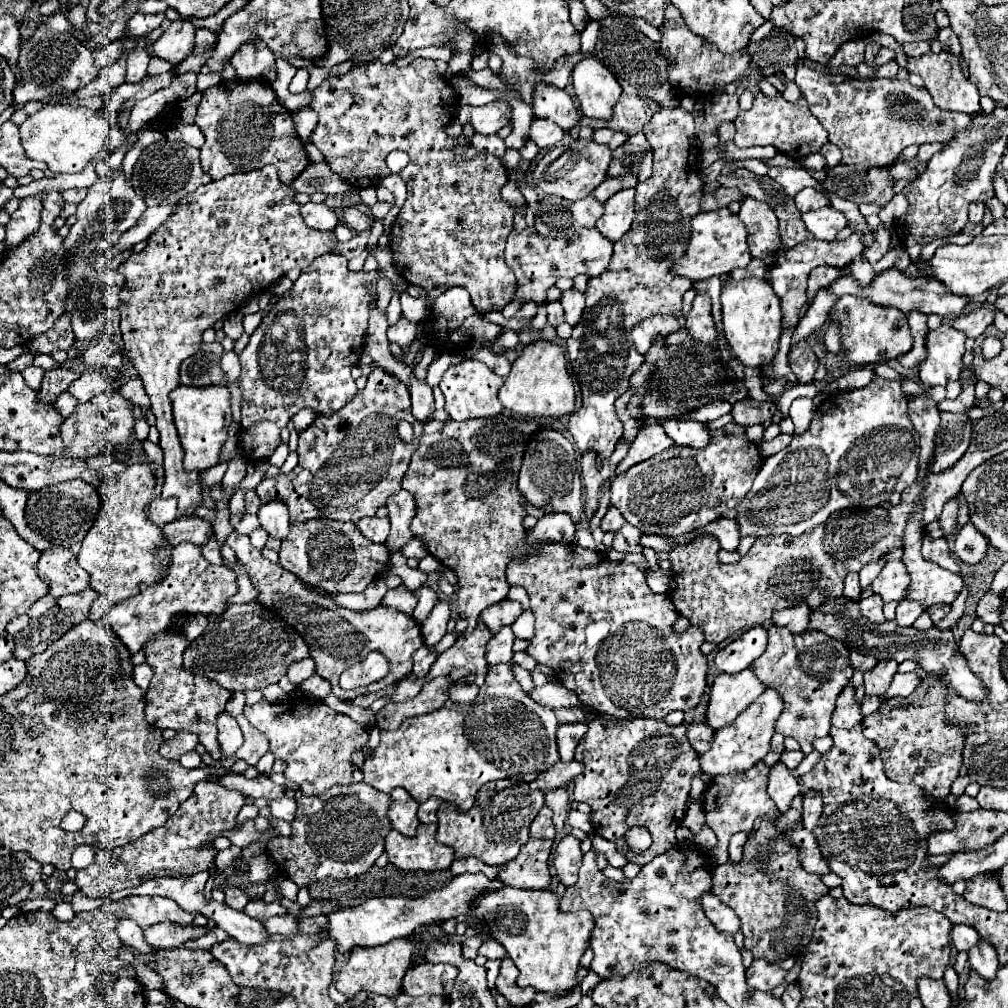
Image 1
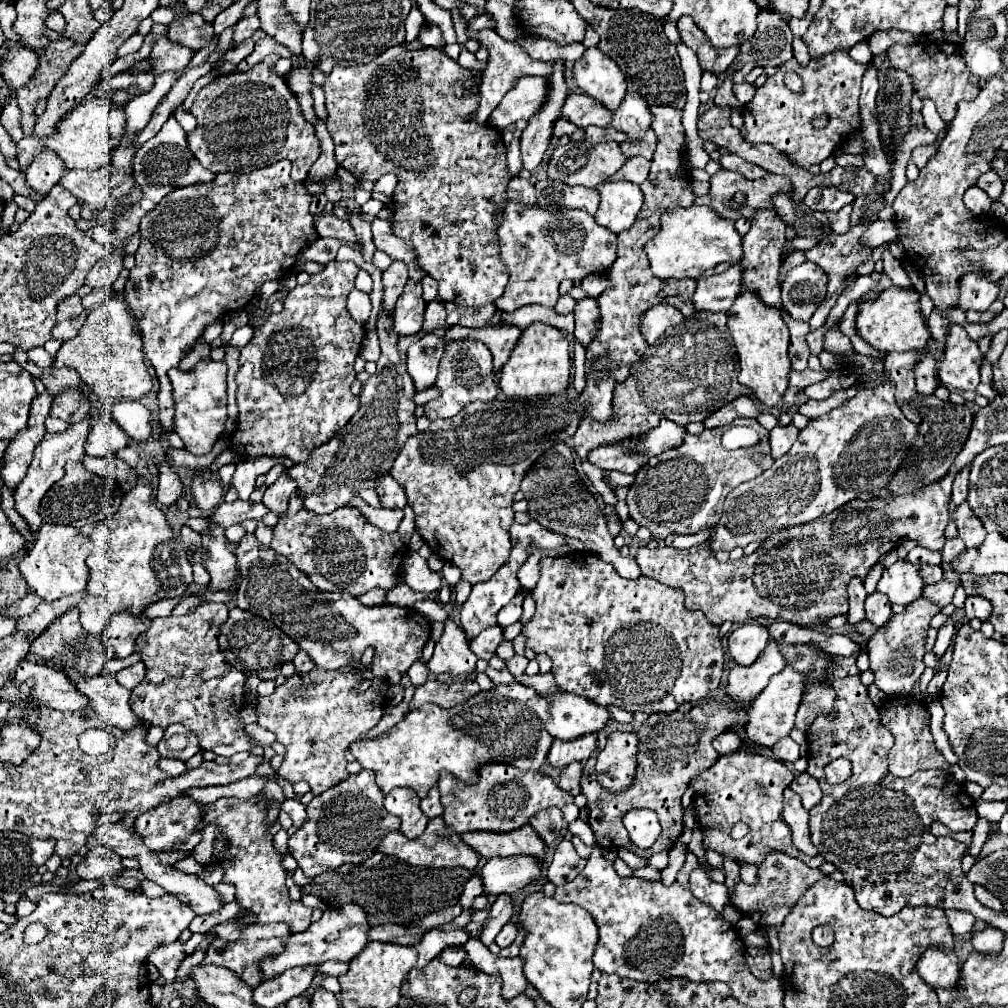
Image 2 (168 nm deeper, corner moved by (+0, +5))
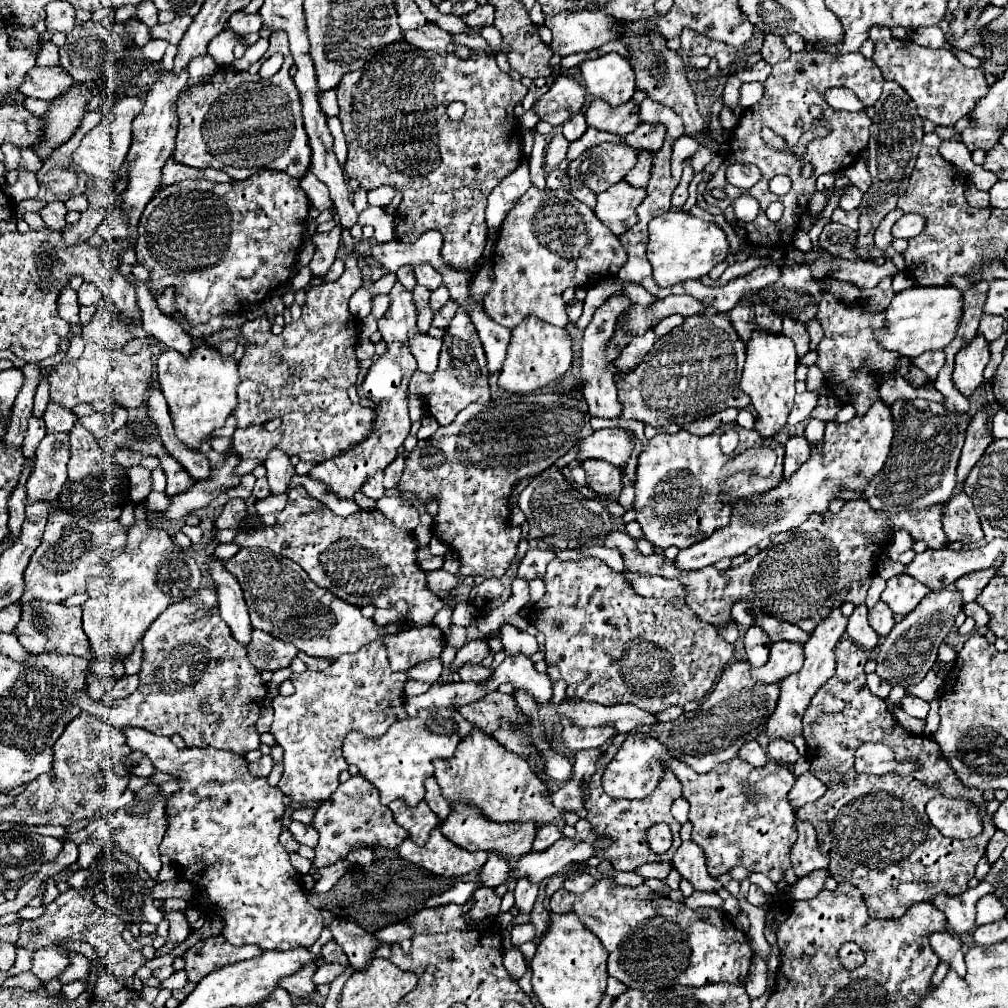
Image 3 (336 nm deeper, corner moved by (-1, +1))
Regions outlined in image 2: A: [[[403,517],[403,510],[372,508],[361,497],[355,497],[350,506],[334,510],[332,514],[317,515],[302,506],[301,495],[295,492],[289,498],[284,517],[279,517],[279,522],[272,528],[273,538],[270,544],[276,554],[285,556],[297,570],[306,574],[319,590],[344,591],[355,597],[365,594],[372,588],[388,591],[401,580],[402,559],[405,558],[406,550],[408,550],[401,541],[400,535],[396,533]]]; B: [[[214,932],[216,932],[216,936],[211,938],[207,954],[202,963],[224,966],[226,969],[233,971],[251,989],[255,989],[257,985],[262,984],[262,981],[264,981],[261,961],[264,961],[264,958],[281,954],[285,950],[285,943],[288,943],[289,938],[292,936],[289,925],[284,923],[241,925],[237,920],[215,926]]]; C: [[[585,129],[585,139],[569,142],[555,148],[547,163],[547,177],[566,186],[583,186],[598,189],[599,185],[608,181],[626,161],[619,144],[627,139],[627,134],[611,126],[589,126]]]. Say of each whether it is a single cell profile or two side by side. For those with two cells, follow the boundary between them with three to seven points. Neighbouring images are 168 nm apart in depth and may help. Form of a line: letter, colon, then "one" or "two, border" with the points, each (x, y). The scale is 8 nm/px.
A: two, border (350, 505), (353, 505), (366, 521), (385, 531), (395, 532)
B: two, border (241, 925), (239, 927), (239, 935), (232, 940), (216, 936)
C: two, border (585, 139), (593, 143), (612, 140), (618, 144)

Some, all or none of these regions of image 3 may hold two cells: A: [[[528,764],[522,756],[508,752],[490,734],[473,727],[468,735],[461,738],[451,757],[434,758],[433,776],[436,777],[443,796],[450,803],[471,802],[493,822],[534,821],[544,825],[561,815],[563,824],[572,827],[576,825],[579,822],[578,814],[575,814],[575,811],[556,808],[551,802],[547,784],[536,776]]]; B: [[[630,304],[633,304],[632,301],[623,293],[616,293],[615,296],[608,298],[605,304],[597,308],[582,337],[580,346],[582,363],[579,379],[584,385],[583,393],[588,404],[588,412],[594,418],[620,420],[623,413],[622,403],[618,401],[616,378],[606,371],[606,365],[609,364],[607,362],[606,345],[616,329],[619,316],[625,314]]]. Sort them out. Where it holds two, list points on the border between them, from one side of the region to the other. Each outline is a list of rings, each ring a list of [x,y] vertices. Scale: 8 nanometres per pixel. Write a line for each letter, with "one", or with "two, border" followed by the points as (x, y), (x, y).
A: one
B: one

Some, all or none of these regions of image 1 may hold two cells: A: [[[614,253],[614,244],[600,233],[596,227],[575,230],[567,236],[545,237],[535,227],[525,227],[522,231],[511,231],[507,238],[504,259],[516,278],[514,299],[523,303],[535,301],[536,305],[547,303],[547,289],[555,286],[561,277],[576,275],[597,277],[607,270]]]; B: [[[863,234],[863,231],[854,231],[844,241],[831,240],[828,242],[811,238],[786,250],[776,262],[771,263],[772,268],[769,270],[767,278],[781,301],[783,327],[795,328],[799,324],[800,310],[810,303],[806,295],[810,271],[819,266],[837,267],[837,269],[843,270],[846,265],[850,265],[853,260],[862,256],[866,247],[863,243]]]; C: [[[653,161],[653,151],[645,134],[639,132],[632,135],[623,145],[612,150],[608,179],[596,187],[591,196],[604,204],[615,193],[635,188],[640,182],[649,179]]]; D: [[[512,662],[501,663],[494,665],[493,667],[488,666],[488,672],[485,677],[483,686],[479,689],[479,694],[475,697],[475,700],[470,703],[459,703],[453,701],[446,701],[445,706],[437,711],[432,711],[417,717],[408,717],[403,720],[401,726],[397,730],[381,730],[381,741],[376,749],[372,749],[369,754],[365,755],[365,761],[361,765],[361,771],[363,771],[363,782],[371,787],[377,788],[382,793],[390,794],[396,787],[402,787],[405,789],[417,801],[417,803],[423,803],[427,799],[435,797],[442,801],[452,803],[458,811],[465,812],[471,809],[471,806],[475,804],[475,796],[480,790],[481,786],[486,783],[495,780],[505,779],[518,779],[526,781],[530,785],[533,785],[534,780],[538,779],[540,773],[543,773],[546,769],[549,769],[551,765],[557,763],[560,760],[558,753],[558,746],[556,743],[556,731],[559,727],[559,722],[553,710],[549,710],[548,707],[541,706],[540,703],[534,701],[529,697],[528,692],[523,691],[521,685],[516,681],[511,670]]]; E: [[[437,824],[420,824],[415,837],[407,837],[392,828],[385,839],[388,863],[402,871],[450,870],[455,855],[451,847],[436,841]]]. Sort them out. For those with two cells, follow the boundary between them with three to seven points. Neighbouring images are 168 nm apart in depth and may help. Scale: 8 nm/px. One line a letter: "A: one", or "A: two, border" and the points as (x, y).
A: one
B: one
C: two, border (608, 177), (633, 173), (639, 182)
D: one
E: one

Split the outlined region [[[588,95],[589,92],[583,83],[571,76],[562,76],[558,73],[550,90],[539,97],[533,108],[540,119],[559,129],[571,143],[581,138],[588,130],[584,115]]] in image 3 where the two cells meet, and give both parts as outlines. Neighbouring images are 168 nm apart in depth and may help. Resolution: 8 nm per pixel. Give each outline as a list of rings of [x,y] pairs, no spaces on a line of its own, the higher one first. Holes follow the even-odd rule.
[[[558,73],[550,90],[539,97],[533,108],[540,119],[559,129],[571,116],[579,114],[587,107],[588,95],[589,92],[583,83],[579,83],[571,76],[562,76]]]
[[[583,110],[580,111],[579,114],[571,116],[565,124],[559,128],[559,131],[561,131],[561,133],[566,137],[566,140],[571,143],[574,142],[574,140],[581,138],[585,134],[586,130],[588,130],[588,127]]]

